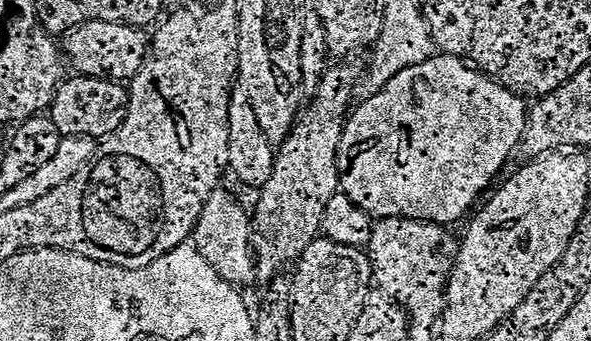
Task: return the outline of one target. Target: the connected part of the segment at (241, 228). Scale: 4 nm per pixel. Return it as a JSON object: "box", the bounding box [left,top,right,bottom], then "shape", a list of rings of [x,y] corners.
{"box":[193,187,257,287],"shape":[[[220,187],[215,194],[205,203],[203,213],[199,217],[199,223],[195,227],[193,243],[201,251],[201,255],[231,285],[243,287],[243,284],[254,275],[257,270],[257,257],[253,252],[253,217],[250,212],[243,210],[243,205],[231,193],[226,193],[226,188]]]}

